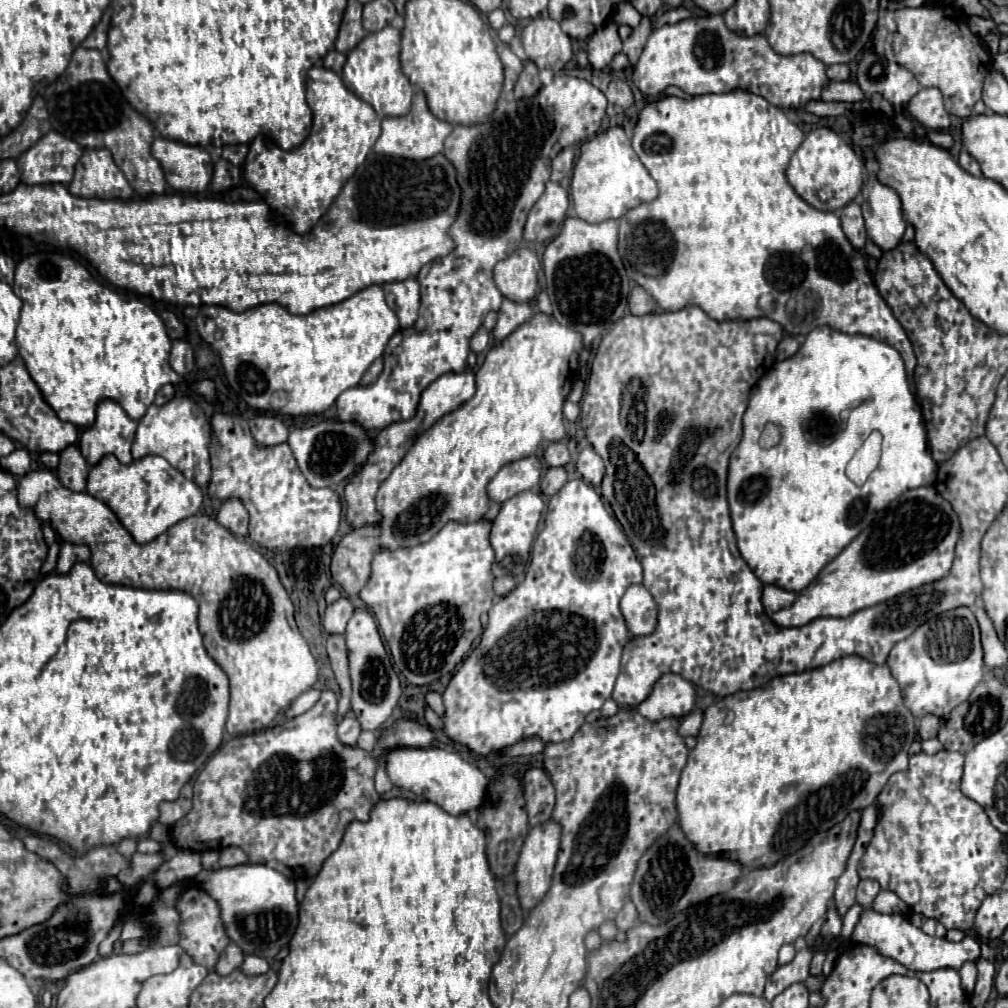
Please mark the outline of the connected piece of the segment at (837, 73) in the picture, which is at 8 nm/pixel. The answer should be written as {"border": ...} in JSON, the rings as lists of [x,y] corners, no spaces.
{"border":[[[830,65],[828,67],[828,77],[832,81],[846,81],[850,77],[850,67],[848,65]]]}

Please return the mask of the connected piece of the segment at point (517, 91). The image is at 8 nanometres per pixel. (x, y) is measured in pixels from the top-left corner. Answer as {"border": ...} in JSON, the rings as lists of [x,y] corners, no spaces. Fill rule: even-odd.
{"border":[[[526,59],[524,61],[524,69],[514,85],[514,95],[520,99],[520,97],[530,97],[534,95],[538,89],[542,87],[540,79],[538,79],[538,67],[534,65],[534,61]]]}

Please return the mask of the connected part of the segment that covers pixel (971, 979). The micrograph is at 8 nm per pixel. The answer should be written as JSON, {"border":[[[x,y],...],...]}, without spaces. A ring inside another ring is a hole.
{"border":[[[968,961],[968,963],[962,965],[960,979],[962,979],[964,991],[970,995],[974,991],[974,985],[976,985],[976,965],[974,965],[974,961]]]}

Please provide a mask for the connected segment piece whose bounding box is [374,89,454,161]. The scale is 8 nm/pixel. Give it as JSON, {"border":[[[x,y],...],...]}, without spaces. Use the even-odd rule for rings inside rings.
{"border":[[[418,89],[414,93],[412,99],[412,109],[408,115],[402,117],[386,117],[382,121],[382,133],[374,145],[374,151],[380,155],[390,155],[390,157],[404,157],[404,159],[414,159],[414,161],[422,161],[422,159],[430,159],[438,153],[442,153],[444,149],[444,139],[448,137],[448,133],[452,133],[454,125],[448,121],[442,121],[438,117],[432,115],[432,111],[428,109],[426,97],[424,93]]]}

